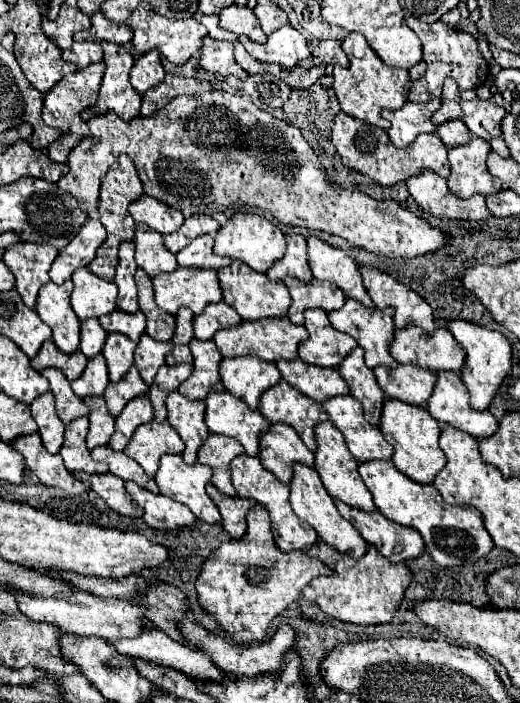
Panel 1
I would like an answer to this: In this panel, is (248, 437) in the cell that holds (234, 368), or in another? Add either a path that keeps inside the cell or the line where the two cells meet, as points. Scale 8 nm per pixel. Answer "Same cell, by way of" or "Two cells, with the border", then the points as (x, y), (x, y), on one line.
Two cells, with the border (224, 390), (226, 392), (229, 392), (232, 396), (236, 396), (236, 398), (243, 400), (244, 404), (247, 404), (250, 408), (258, 409)

